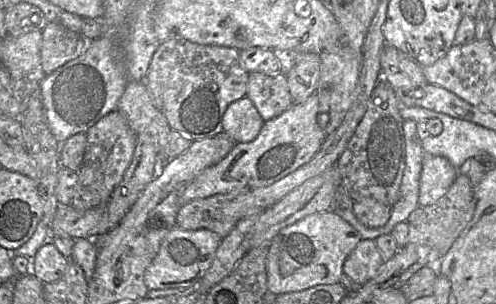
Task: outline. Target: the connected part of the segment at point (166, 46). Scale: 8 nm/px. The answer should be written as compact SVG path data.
M181 37L171 38L159 43L157 49L155 50L151 58L147 74L144 78L144 84L152 98L154 105L164 114L171 130L178 131L191 141L204 138L212 138L218 133L223 131L222 116L230 103L246 96L247 81L248 81L248 72L246 71L240 60L239 50L235 48L223 47L217 45L201 45L193 43Z

